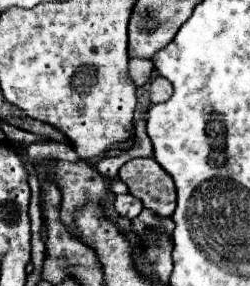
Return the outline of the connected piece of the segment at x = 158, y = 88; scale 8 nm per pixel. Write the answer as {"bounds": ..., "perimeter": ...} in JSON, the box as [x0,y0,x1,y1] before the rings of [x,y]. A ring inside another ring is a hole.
{"bounds":[149,75,173,103],"perimeter":[[[157,75],[149,85],[149,95],[151,95],[153,103],[161,103],[161,101],[167,101],[173,95],[173,87],[165,77]]]}

